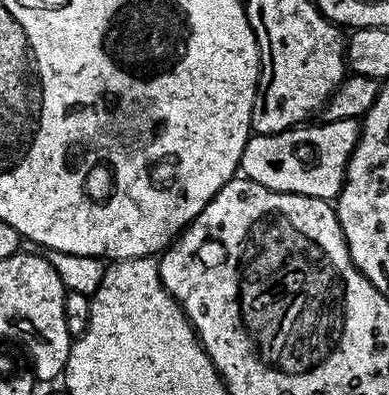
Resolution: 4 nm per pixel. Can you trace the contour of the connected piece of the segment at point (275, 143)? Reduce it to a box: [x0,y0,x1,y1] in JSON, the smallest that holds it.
[241,119,360,201]

